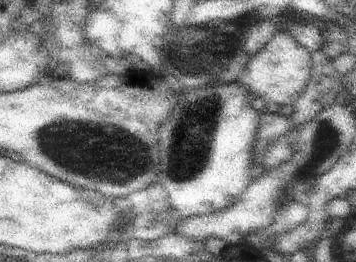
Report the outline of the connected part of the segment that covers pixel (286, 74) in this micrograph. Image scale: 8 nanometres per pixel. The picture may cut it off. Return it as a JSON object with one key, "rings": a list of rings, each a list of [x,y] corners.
{"rings":[[[280,29],[260,53],[251,57],[242,82],[249,89],[252,97],[262,97],[268,103],[272,101],[281,106],[294,105],[306,91],[312,70],[313,59],[310,51],[300,45],[292,35],[288,35],[284,29]]]}

